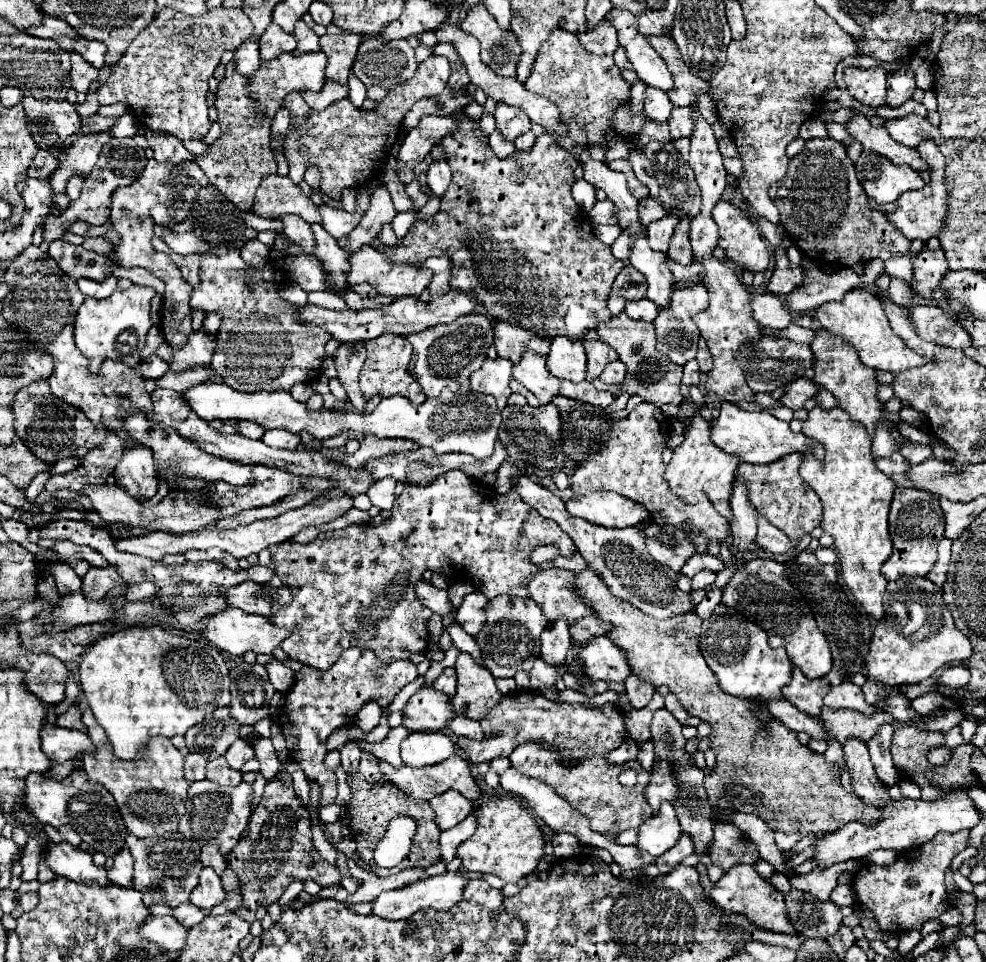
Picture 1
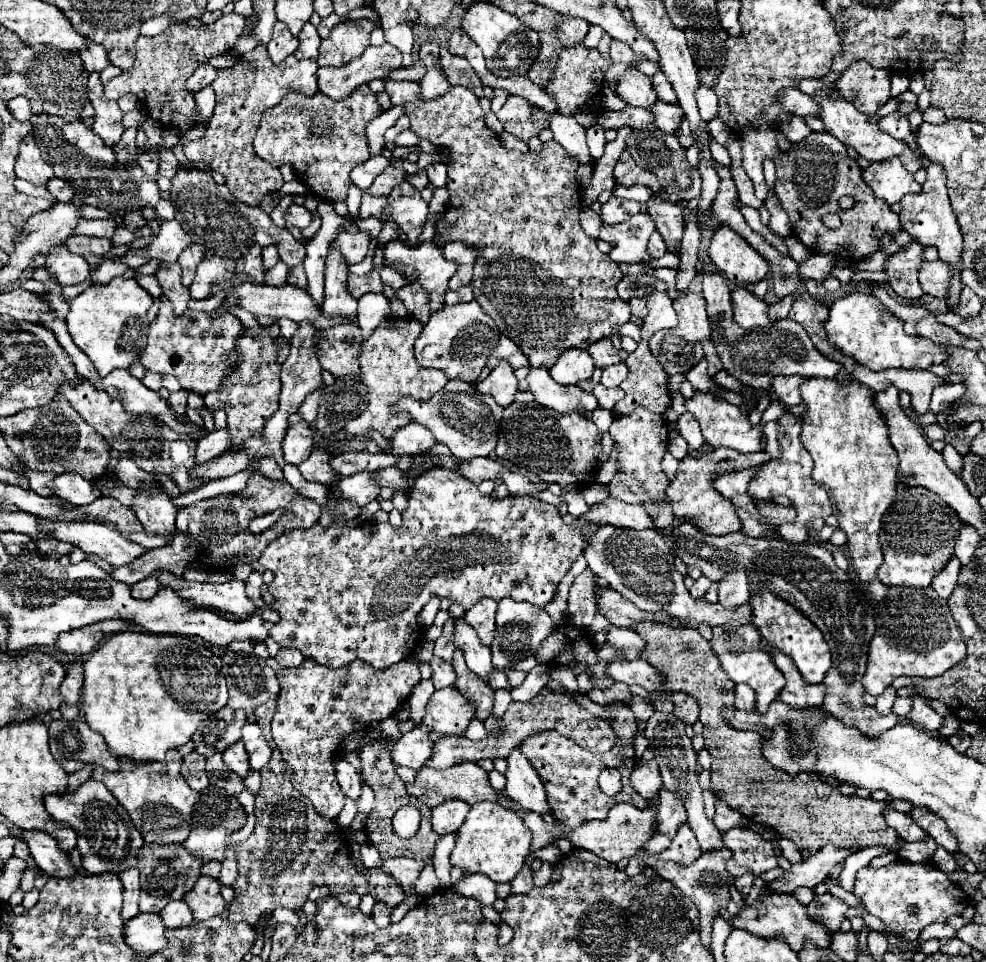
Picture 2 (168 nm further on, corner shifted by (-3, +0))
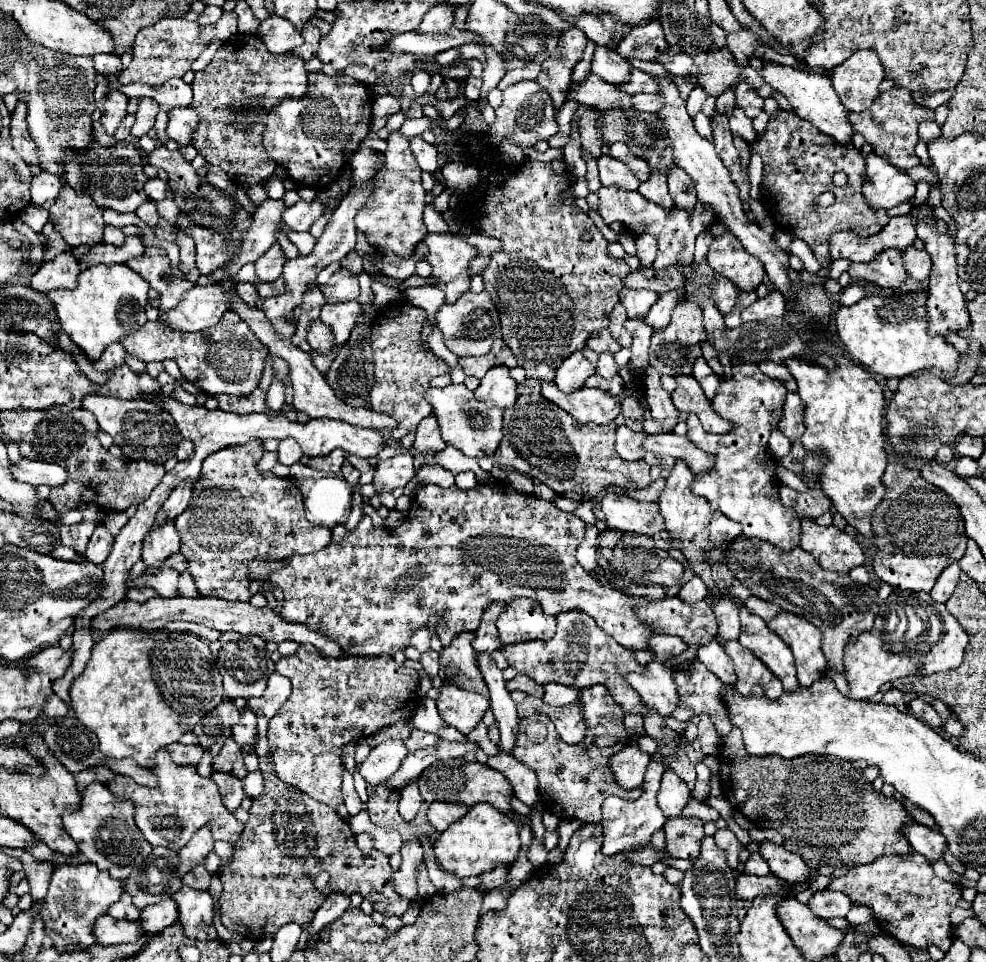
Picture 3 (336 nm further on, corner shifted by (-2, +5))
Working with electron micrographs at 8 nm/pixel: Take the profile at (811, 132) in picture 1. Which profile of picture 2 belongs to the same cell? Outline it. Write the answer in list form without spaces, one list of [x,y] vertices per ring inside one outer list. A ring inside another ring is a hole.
[[[794,116],[794,118],[790,120],[790,126],[788,126],[788,130],[786,130],[784,136],[786,136],[792,144],[798,144],[798,142],[804,140],[810,132],[812,132],[812,130],[810,130],[810,126],[806,124],[806,120],[804,120],[802,116]]]

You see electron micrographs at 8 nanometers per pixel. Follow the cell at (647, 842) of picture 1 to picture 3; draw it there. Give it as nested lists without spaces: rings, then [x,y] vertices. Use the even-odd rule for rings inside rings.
[[[665,769],[661,777],[661,787],[657,791],[657,805],[665,817],[679,817],[689,801],[689,789],[671,769]]]

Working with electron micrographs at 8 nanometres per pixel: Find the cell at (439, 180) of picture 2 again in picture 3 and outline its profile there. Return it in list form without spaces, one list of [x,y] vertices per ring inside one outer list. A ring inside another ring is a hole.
[[[413,137],[411,139],[411,151],[419,163],[419,167],[423,171],[429,171],[429,173],[435,173],[437,169],[437,149],[435,145],[429,145],[425,143],[421,137]]]

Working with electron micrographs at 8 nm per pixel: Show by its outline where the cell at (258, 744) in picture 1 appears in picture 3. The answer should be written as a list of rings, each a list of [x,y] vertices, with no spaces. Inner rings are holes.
[[[245,705],[241,711],[241,721],[233,725],[233,739],[243,747],[243,745],[255,745],[257,741],[257,719],[255,713]]]

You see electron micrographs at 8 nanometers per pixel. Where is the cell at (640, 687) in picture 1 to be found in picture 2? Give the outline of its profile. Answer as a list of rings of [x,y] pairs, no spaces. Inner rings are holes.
[[[634,696],[632,698],[632,702],[630,702],[630,710],[634,712],[634,716],[636,716],[636,722],[640,724],[640,728],[648,722],[648,718],[654,714],[654,708],[652,708],[652,704],[650,702],[646,702],[644,698],[640,698],[640,696]]]

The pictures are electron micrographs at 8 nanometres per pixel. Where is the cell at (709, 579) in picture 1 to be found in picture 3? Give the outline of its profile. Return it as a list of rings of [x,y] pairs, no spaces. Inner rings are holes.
[[[693,577],[689,583],[685,583],[679,591],[679,599],[685,601],[685,603],[697,603],[701,599],[707,597],[707,589],[705,589],[705,583],[701,581],[701,577]]]

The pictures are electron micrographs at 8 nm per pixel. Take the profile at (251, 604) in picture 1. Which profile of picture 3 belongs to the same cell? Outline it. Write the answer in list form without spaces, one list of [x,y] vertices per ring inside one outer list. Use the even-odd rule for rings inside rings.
[[[163,567],[163,569],[159,569],[153,575],[143,573],[137,579],[127,577],[125,585],[127,585],[127,589],[131,589],[131,587],[135,587],[135,589],[151,587],[161,597],[177,597],[179,595],[179,591],[177,591],[177,579],[179,579],[179,571],[175,571],[171,567]]]

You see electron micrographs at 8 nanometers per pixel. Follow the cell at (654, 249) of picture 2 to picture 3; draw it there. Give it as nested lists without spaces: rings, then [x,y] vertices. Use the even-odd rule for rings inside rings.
[[[641,235],[635,239],[637,245],[637,257],[641,261],[641,267],[651,267],[657,255],[657,239],[651,235]]]

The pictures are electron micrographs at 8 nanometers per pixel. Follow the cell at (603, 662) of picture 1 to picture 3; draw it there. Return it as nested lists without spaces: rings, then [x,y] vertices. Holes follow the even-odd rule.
[[[659,661],[649,663],[645,673],[629,673],[627,681],[641,695],[643,703],[649,709],[655,709],[661,717],[673,715],[679,705],[679,695],[673,685],[673,671],[665,669]]]

